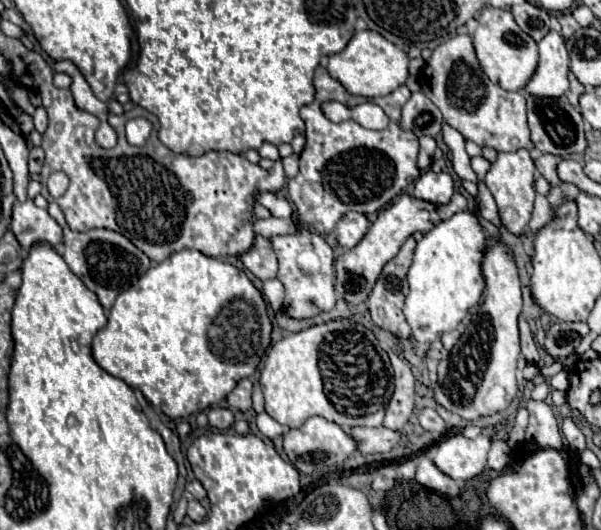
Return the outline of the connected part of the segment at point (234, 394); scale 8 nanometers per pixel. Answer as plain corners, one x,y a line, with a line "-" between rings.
241,379
237,387
227,395
229,407
235,407
239,411
249,411
251,409
251,381

